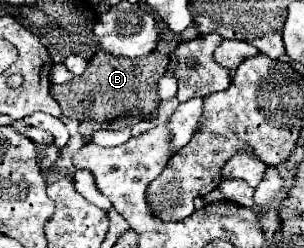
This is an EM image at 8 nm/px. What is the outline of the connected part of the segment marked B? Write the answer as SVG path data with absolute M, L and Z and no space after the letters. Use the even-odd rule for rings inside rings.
M154 50L154 52L150 52L150 54L142 56L142 58L124 58L124 56L110 56L106 52L96 52L82 76L72 78L68 84L60 84L60 86L52 84L50 86L50 94L60 104L62 114L68 116L68 118L76 118L76 120L84 120L84 116L90 116L92 120L106 122L106 120L118 118L118 116L122 116L126 112L132 112L132 110L138 110L142 116L148 116L158 106L158 80L164 76L166 66L168 66L168 56L158 52L158 50ZM84 100L90 102L90 112L84 114L84 116L78 116L76 114L76 106L80 102L84 102Z

